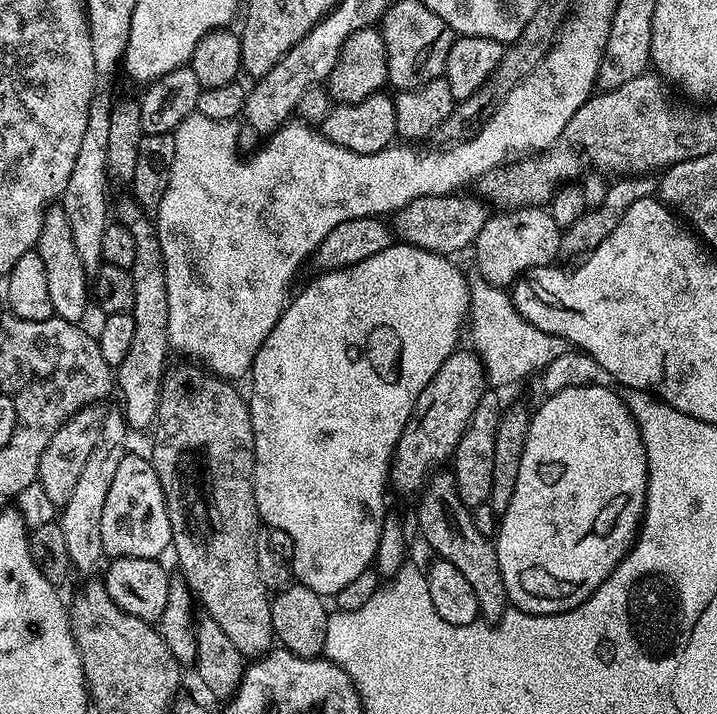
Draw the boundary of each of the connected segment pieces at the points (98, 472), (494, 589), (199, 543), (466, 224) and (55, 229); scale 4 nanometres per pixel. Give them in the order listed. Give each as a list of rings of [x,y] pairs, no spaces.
[[[105,411],[102,434],[98,434],[98,446],[94,446],[82,475],[78,477],[70,502],[66,502],[59,509],[58,523],[66,534],[66,550],[70,550],[70,562],[77,573],[94,571],[100,556],[105,555],[102,546],[102,510],[106,507],[106,494],[110,494],[110,482],[114,482],[118,462],[122,462],[122,458],[129,451],[128,435],[130,429],[124,421],[123,411]]]
[[[437,471],[419,493],[420,509],[416,512],[416,520],[420,523],[420,532],[425,542],[436,551],[435,555],[451,562],[466,577],[466,582],[470,582],[474,598],[478,598],[480,616],[485,621],[495,622],[510,608],[495,543],[480,533],[472,517],[473,509],[466,507],[462,498],[458,498],[455,475],[451,471],[443,471]]]
[[[180,362],[165,367],[164,377],[160,383],[160,401],[156,407],[156,418],[154,421],[154,431],[152,436],[152,452],[150,459],[154,470],[158,474],[158,482],[162,482],[162,494],[166,498],[168,507],[168,517],[170,518],[170,530],[172,531],[171,551],[176,551],[176,556],[180,559],[179,575],[187,582],[188,587],[192,589],[195,599],[204,603],[203,611],[218,626],[222,626],[222,631],[229,636],[230,642],[238,646],[238,650],[246,658],[259,658],[273,647],[274,637],[272,634],[272,601],[270,599],[270,590],[262,582],[258,574],[258,558],[256,557],[256,536],[260,533],[262,521],[260,511],[256,508],[256,499],[254,498],[254,486],[252,485],[252,468],[256,464],[254,455],[254,430],[252,429],[252,414],[250,404],[247,399],[240,397],[240,392],[236,389],[235,383],[229,382],[222,376],[215,375],[203,367],[193,366],[188,362]]]
[[[449,194],[446,196],[419,196],[395,212],[394,232],[403,243],[416,248],[437,252],[440,256],[451,257],[452,252],[475,245],[482,226],[486,226],[490,208],[485,201],[475,195]]]
[[[50,206],[44,211],[42,234],[34,251],[46,266],[46,283],[54,315],[71,324],[80,324],[88,312],[88,304],[90,308],[90,273],[84,268],[82,258],[78,258],[78,249],[74,247],[74,234],[70,234],[63,207]]]

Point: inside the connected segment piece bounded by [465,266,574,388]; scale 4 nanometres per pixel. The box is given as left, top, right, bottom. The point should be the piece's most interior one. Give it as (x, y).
(509, 347)

